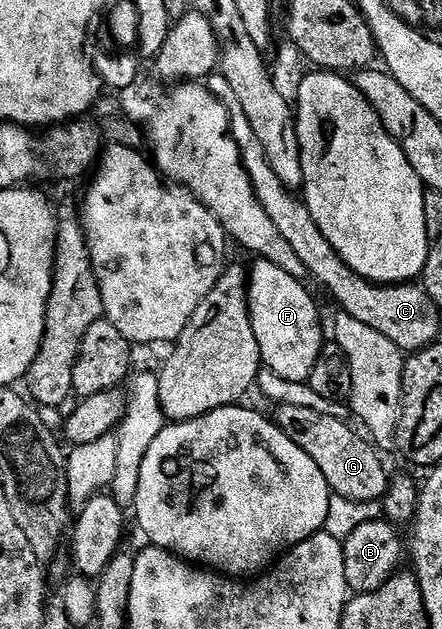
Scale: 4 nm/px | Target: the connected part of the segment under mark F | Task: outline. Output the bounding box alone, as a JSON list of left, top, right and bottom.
[247,260,325,383]

